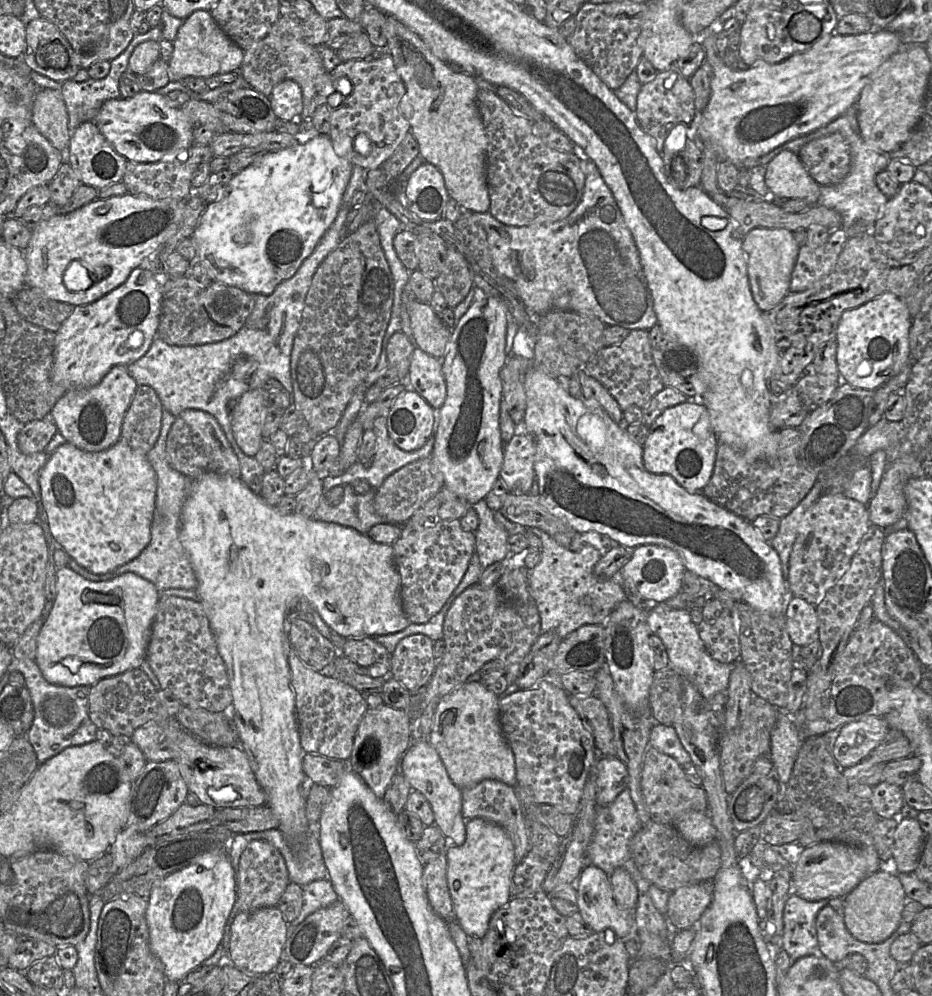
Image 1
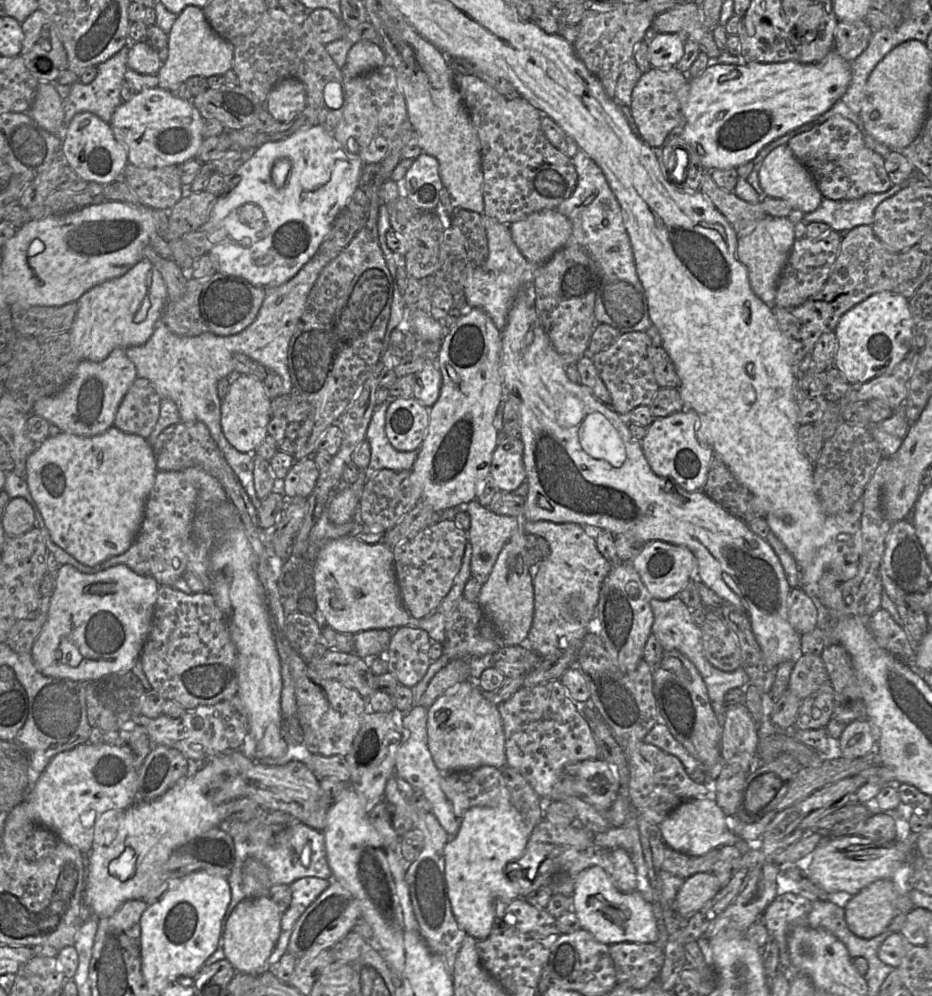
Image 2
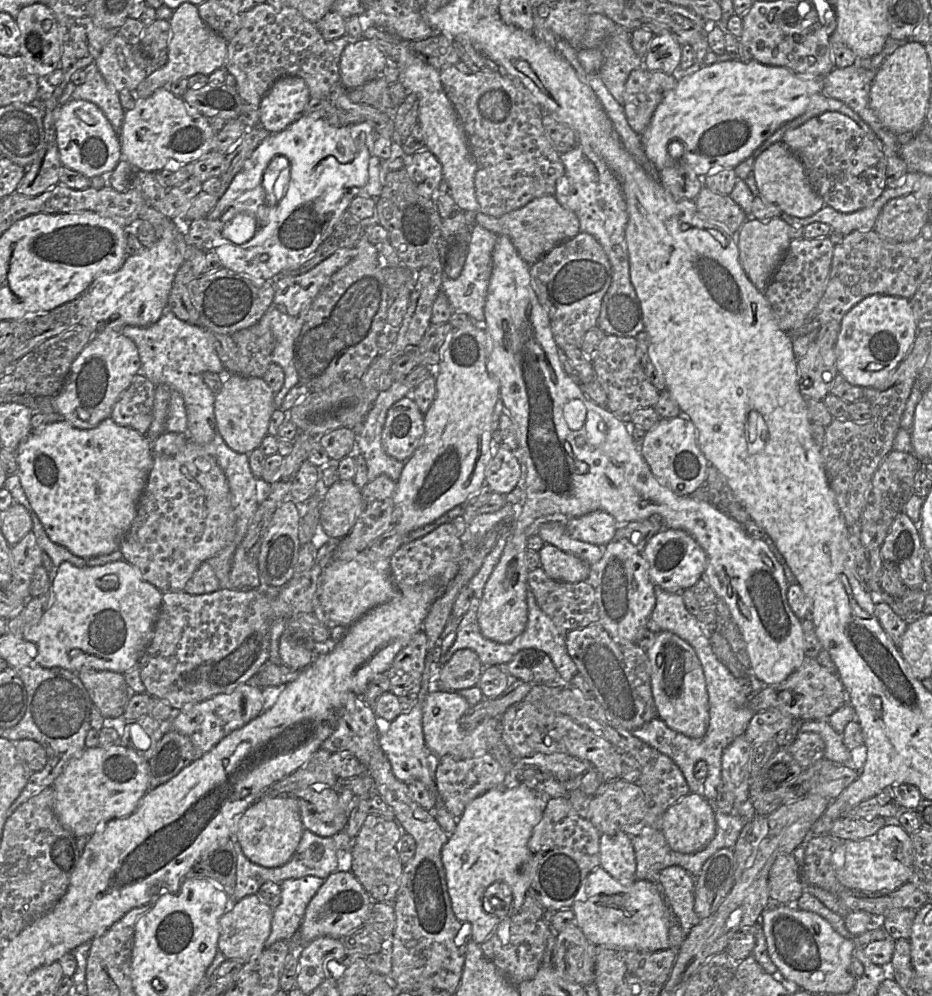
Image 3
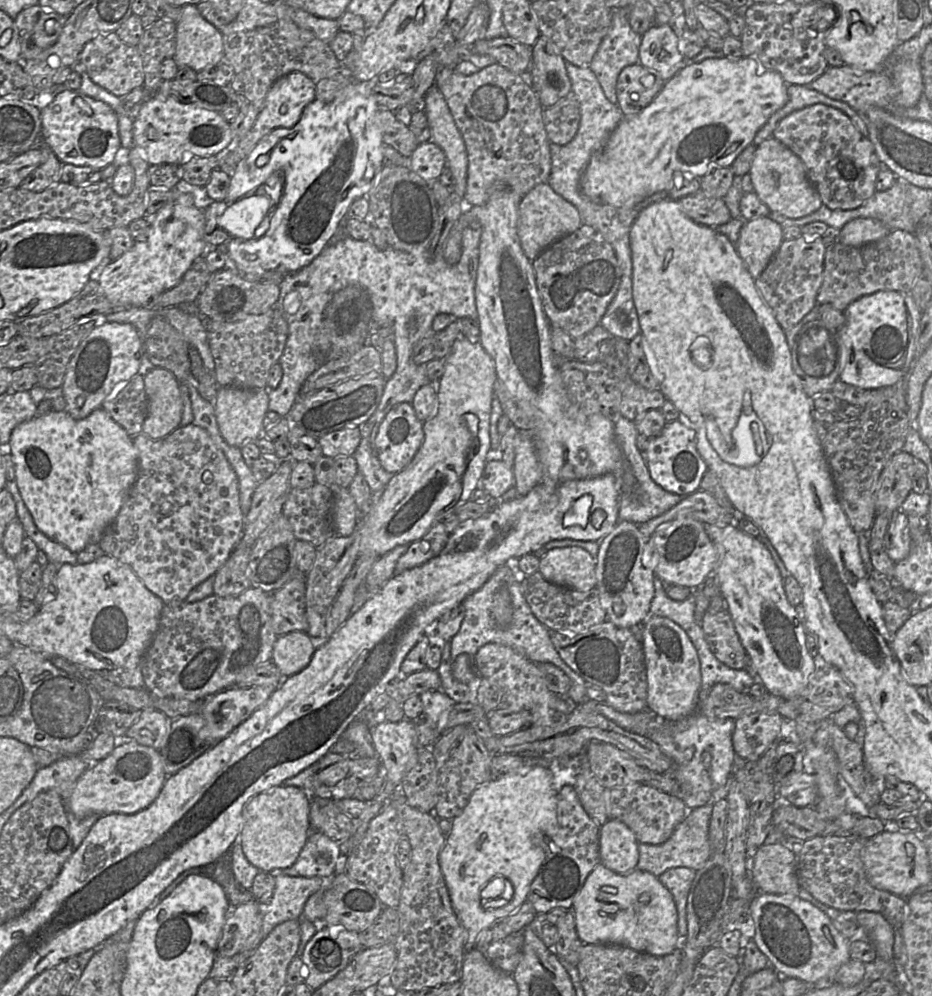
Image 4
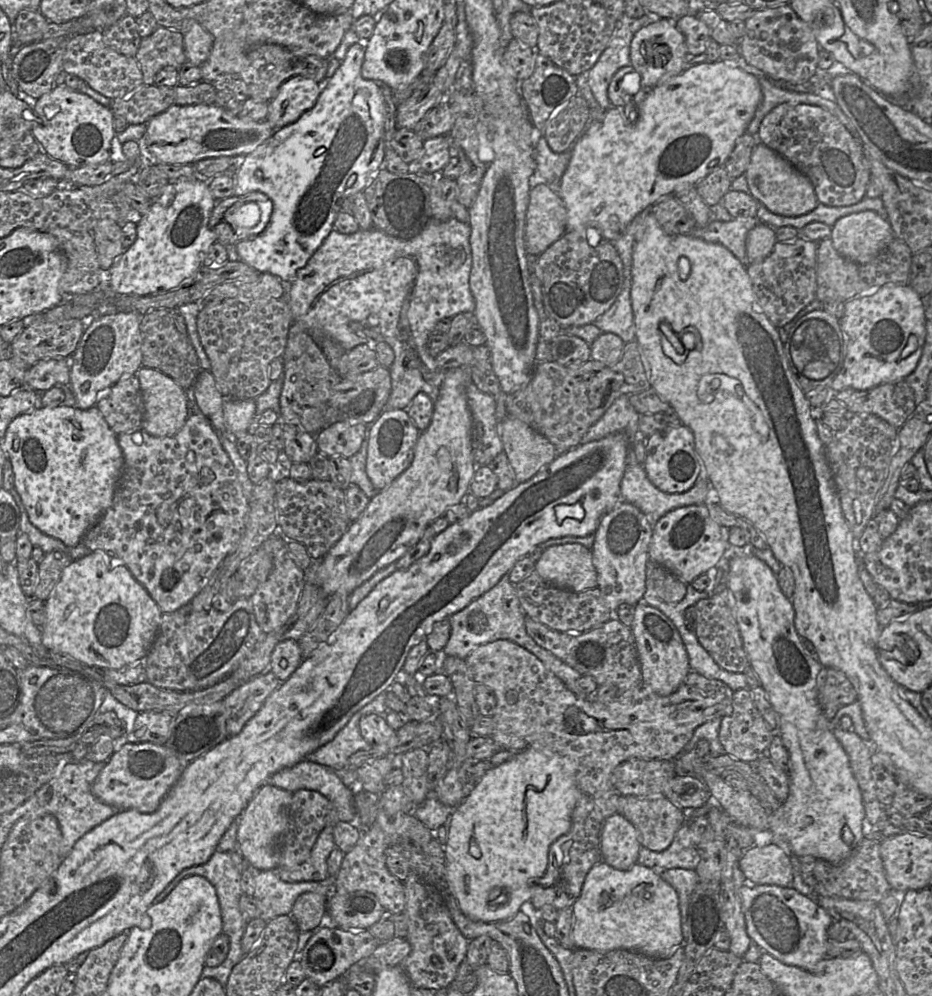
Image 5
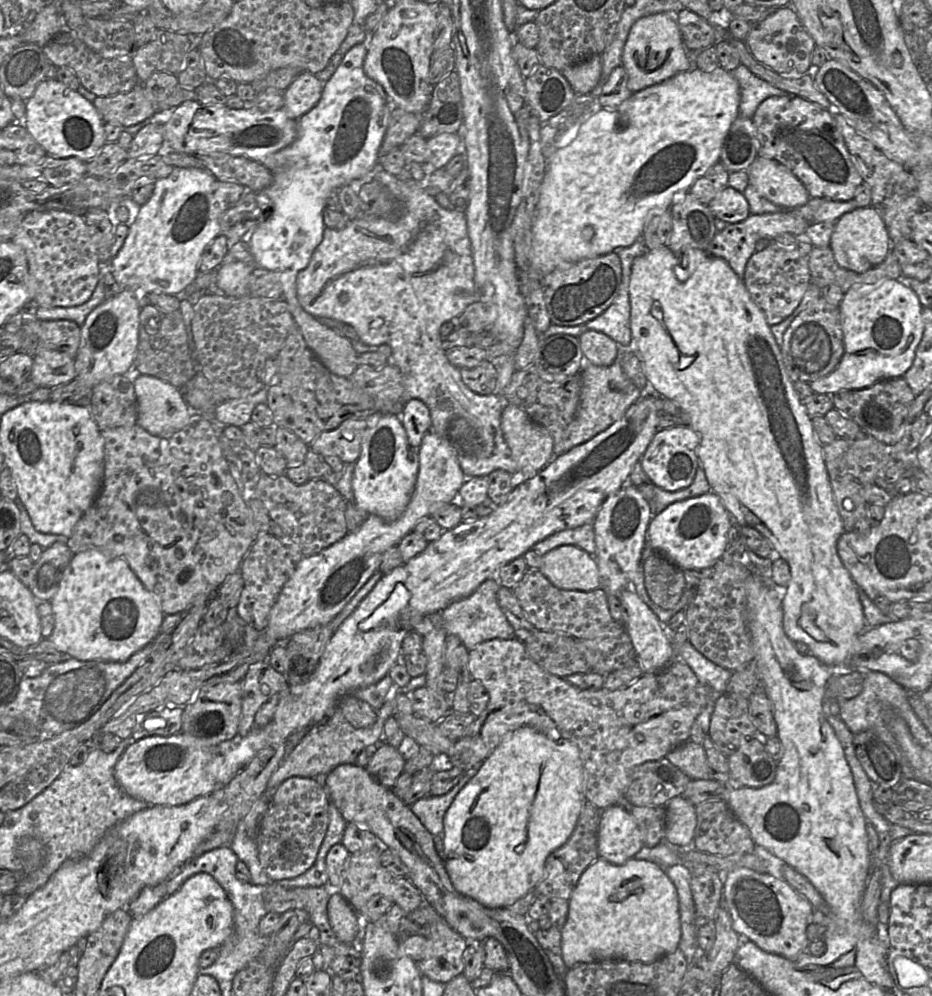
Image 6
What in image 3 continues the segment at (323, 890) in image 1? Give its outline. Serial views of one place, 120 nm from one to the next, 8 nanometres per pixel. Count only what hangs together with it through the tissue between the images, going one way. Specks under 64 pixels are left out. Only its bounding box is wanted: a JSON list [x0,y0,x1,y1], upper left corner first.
[264,876,325,947]

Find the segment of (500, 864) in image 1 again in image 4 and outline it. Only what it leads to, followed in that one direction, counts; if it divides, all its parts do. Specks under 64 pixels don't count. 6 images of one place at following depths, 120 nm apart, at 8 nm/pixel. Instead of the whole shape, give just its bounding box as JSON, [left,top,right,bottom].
[439,766,557,952]

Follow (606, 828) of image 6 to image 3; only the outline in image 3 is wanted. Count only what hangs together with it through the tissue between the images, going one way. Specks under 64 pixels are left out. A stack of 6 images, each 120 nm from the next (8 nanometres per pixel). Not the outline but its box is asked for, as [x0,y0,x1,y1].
[599,831,636,883]

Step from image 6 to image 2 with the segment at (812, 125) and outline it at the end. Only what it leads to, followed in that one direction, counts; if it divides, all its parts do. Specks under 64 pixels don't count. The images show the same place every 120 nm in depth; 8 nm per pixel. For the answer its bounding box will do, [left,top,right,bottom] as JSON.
[787,116,892,200]

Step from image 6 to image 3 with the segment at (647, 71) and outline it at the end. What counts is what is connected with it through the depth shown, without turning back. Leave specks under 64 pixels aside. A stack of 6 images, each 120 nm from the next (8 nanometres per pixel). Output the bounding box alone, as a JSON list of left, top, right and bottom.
[643,34,682,75]

